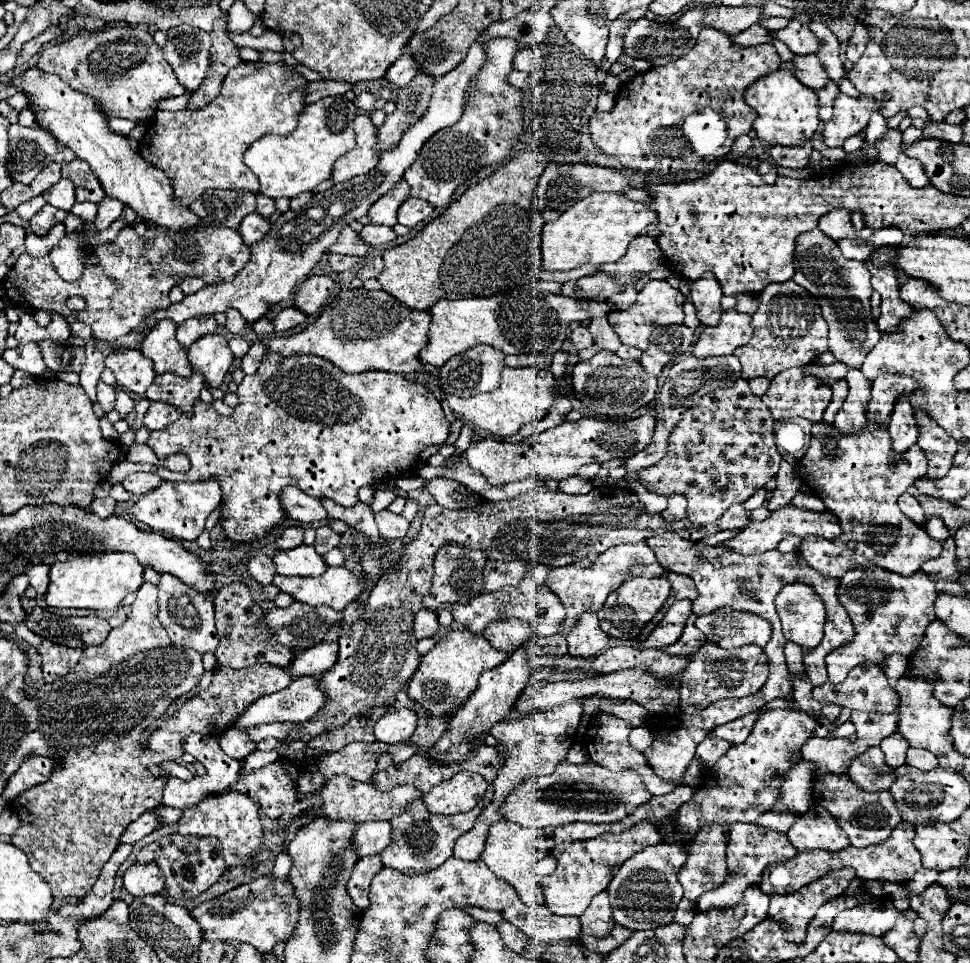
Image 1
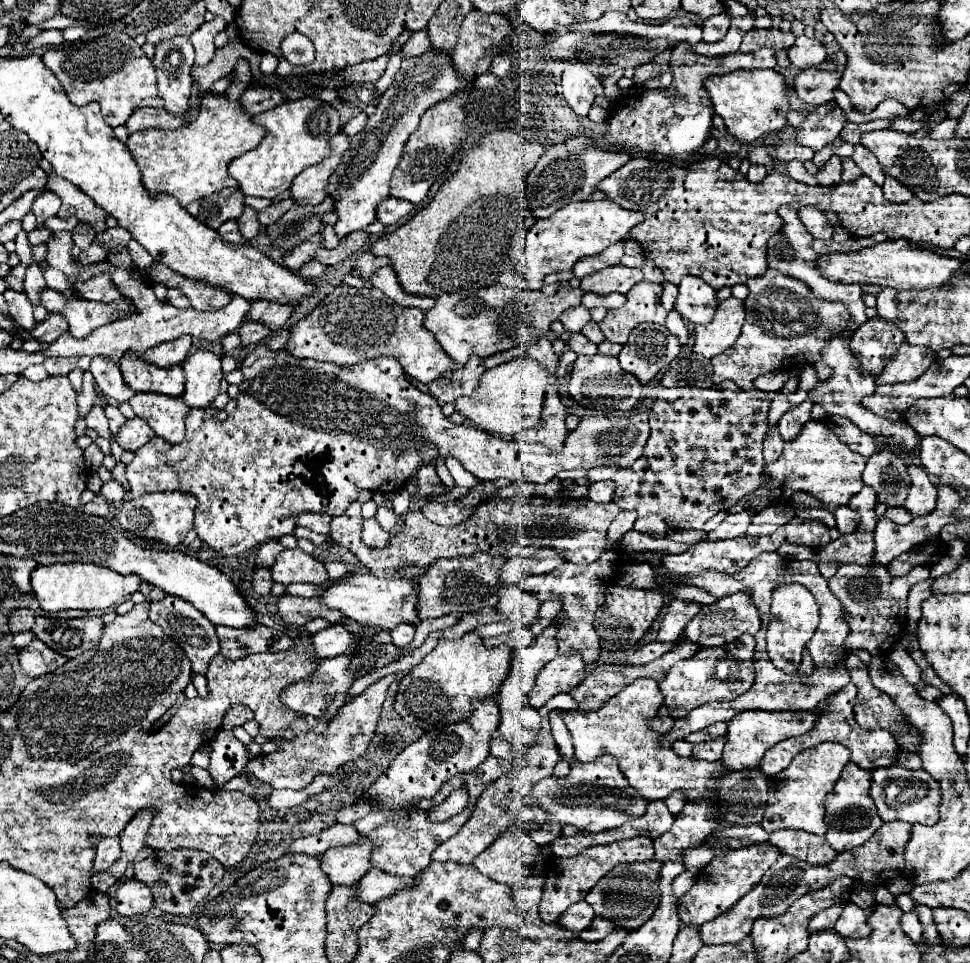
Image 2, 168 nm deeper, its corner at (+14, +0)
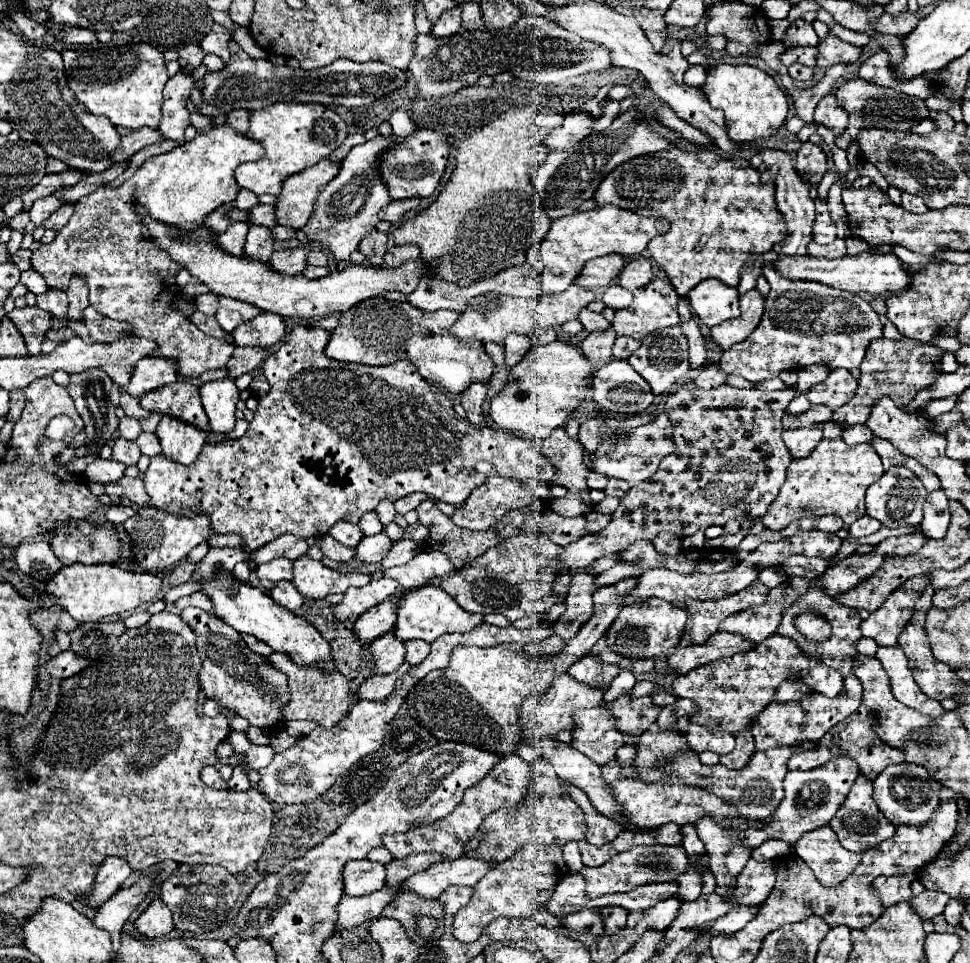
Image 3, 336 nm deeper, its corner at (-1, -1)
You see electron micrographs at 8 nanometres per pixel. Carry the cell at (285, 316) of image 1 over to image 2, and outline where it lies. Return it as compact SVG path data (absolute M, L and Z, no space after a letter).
M244 322L240 328L238 328L238 334L240 334L240 346L242 348L248 348L252 344L258 344L262 342L262 338L266 338L268 334L272 334L264 324L256 324L256 322Z

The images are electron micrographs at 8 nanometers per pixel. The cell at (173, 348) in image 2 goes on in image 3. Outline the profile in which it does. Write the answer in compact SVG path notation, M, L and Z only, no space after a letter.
M145 357L139 361L135 367L135 373L129 381L127 387L121 391L131 393L133 397L141 397L143 393L163 387L167 383L177 381L177 363L173 359L163 359L163 357Z

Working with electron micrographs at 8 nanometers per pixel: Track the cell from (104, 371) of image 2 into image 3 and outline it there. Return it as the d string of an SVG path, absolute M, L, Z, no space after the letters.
M121 393L121 409L125 411L125 415L129 417L135 417L135 419L141 419L141 417L147 417L149 413L139 405L139 401L135 397L131 397L129 393Z

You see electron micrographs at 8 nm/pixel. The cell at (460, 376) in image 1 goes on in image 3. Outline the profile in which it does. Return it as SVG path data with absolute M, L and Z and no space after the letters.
M473 383L461 395L459 401L467 411L467 419L475 425L487 425L487 419L481 415L481 405L487 397L487 383Z

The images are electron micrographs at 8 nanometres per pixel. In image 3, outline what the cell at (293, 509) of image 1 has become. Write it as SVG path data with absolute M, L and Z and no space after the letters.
M345 521L335 523L335 525L329 529L329 535L331 535L333 539L337 539L339 543L347 545L347 547L355 547L355 545L359 545L359 541L363 539L361 529L359 529L355 523L345 523Z

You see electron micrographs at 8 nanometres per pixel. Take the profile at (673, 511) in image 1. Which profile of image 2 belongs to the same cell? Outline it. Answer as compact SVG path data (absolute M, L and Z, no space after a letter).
M650 514L646 518L636 520L634 530L642 532L642 534L648 534L648 536L654 536L654 538L662 538L662 536L666 536L666 522L660 516Z

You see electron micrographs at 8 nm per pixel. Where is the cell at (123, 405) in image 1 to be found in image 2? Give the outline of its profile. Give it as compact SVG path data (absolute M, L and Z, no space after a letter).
M106 406L104 412L106 412L106 418L108 418L108 422L110 422L110 430L116 434L116 432L120 430L120 426L126 422L124 414L122 414L116 406Z

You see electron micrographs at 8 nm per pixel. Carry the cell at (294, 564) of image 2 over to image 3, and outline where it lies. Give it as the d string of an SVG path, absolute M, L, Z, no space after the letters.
M303 555L293 563L293 583L307 599L321 599L329 593L345 593L349 587L363 587L371 581L365 573L339 573L325 567L321 561Z

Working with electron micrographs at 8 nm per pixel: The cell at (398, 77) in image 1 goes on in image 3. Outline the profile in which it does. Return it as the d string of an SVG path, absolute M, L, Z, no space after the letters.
M459 7L443 13L439 17L439 21L433 25L431 35L433 37L451 37L461 29L461 21L459 21Z

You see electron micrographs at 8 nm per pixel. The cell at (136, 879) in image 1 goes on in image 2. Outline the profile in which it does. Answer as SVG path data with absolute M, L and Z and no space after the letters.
M128 880L118 886L116 890L116 902L118 902L118 914L120 916L140 916L146 914L154 906L154 898L150 888L144 882Z

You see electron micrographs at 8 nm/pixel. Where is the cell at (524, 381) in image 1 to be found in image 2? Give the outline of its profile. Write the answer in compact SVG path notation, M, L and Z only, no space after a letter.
M524 354L520 358L514 358L512 362L504 362L496 368L486 370L474 394L456 400L456 412L462 412L474 426L490 434L514 436L518 432L530 430L540 422L548 384L546 378L548 370L534 358Z

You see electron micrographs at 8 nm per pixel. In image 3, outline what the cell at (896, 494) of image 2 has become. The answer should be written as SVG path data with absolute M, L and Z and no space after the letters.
M891 467L883 473L883 477L867 489L867 513L879 519L885 527L901 527L901 525L919 525L923 519L923 503L927 497L927 489L921 479L909 471L907 467Z

